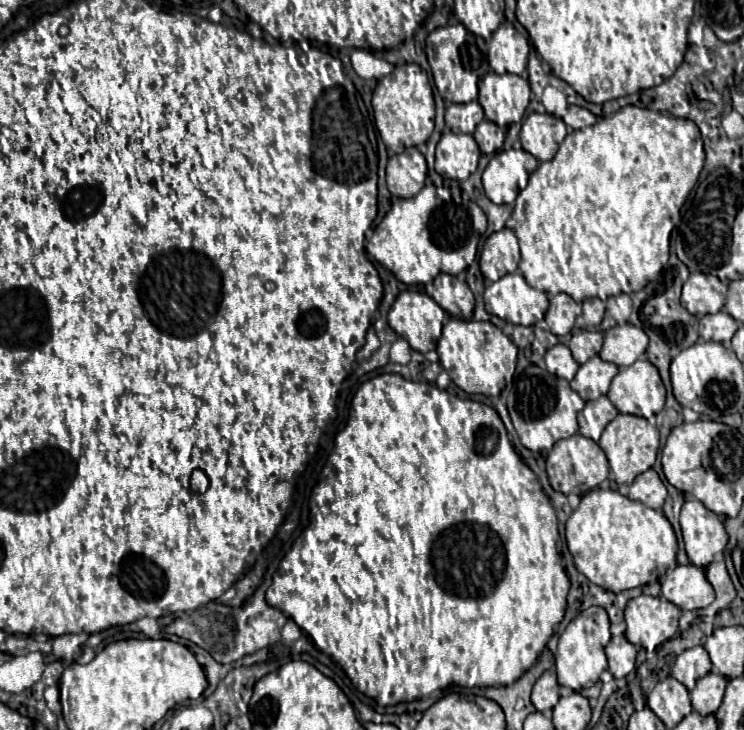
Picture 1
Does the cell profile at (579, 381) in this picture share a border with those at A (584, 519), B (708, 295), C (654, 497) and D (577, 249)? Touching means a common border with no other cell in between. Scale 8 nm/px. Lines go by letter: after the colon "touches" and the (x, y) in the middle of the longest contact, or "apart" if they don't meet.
A: apart
B: apart
C: apart
D: apart

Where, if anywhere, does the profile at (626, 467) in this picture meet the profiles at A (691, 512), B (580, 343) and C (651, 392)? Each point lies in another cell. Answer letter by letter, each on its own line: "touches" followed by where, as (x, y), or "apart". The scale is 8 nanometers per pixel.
A: apart
B: apart
C: touches (632, 415)

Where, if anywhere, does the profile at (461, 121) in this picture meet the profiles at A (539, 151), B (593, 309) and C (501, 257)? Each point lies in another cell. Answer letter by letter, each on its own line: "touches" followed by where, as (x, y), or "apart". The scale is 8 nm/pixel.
A: apart
B: apart
C: apart

